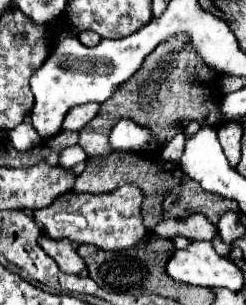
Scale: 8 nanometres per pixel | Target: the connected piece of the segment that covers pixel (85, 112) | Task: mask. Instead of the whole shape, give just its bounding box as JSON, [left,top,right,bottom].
[65,104,99,130]

